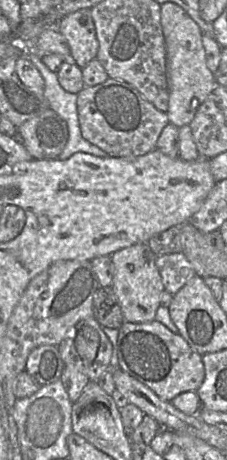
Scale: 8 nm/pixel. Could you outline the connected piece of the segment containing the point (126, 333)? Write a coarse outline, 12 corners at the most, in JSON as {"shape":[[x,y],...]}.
{"shape":[[158,321],[124,322],[113,366],[172,401],[202,355]]}

